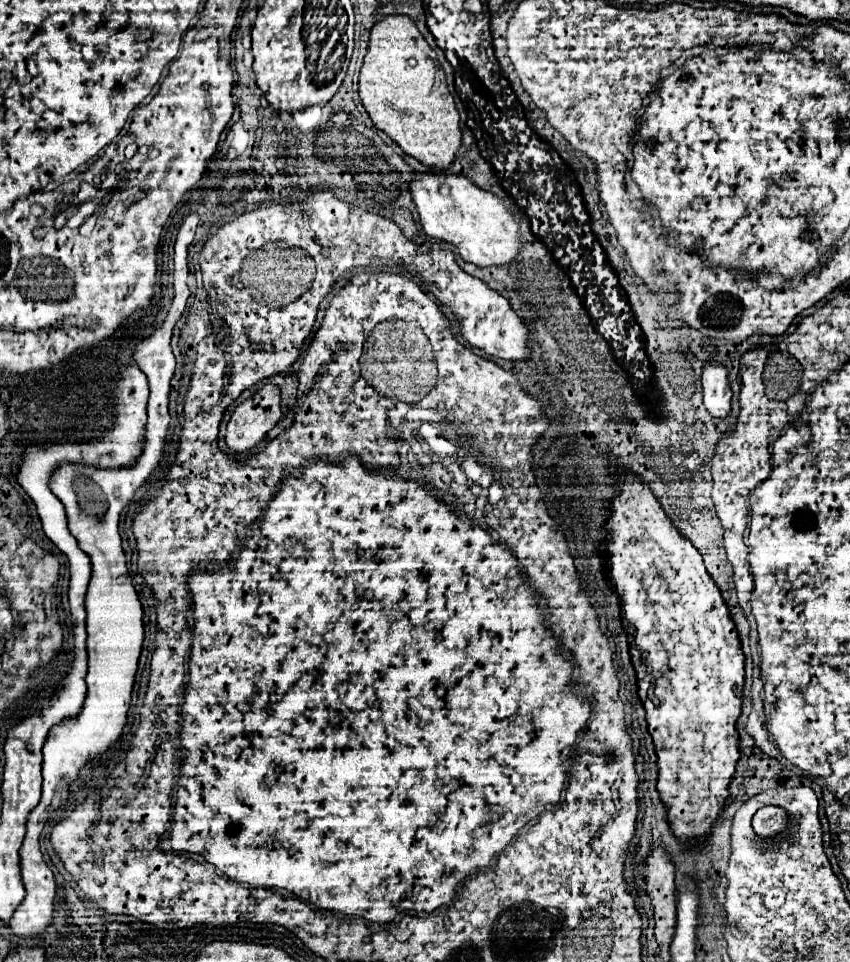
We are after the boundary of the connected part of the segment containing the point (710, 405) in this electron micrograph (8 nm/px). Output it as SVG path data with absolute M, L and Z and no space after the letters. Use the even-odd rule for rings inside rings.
M706 364L702 372L702 392L704 392L704 406L716 418L730 416L730 400L732 390L728 386L728 372L720 364Z

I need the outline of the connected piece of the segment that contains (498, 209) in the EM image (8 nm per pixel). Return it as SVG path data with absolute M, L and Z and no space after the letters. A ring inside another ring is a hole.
M446 172L416 174L410 182L410 194L418 208L422 228L436 230L436 240L454 244L464 262L476 266L504 266L518 254L518 222L500 198L478 188L470 178Z

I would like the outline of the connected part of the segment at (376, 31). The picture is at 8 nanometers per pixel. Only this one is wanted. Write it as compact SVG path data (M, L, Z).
M384 16L370 30L368 54L360 70L360 100L374 126L386 132L406 154L426 166L448 168L462 142L460 116L450 98L436 52L410 16Z

